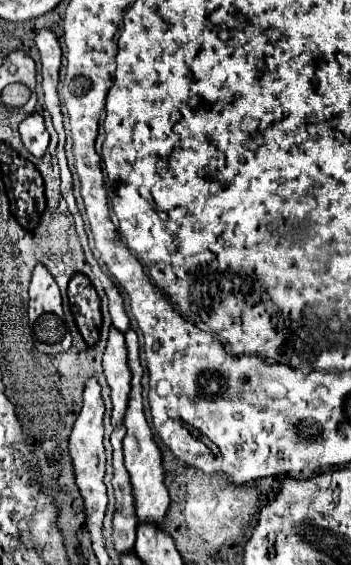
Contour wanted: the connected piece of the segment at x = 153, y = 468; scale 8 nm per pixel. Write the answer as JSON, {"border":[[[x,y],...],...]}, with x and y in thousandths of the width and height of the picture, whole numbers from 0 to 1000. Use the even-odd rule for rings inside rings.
{"border":[[[362,584],[356,588],[356,605],[362,605],[362,619],[368,619],[368,651],[379,658],[379,673],[373,673],[373,697],[368,697],[368,719],[362,719],[362,733],[356,733],[356,754],[362,754],[362,768],[350,775],[350,800],[356,800],[356,825],[362,835],[373,842],[373,857],[379,857],[379,874],[385,874],[385,903],[390,903],[390,917],[402,924],[442,924],[459,927],[470,917],[470,906],[481,899],[481,871],[470,860],[470,835],[464,835],[464,811],[459,811],[459,796],[436,779],[436,765],[413,743],[407,733],[407,704],[402,704],[402,665],[407,665],[407,651],[396,641],[396,605],[390,605],[390,591],[385,584]]]}

